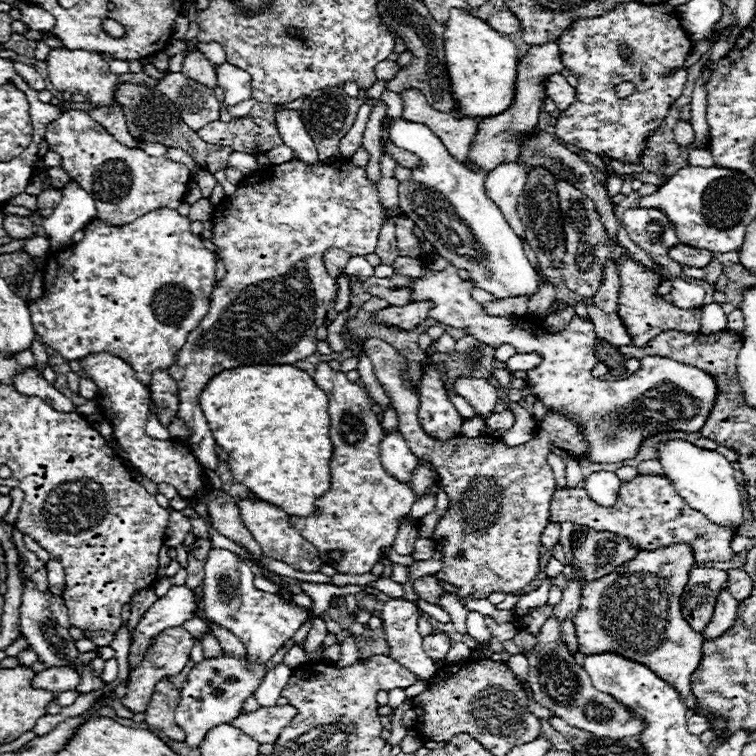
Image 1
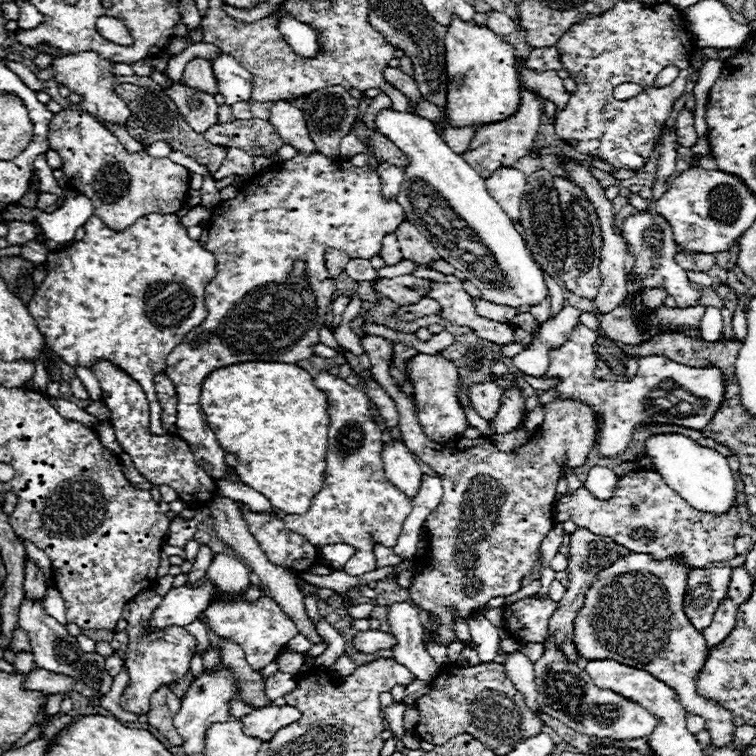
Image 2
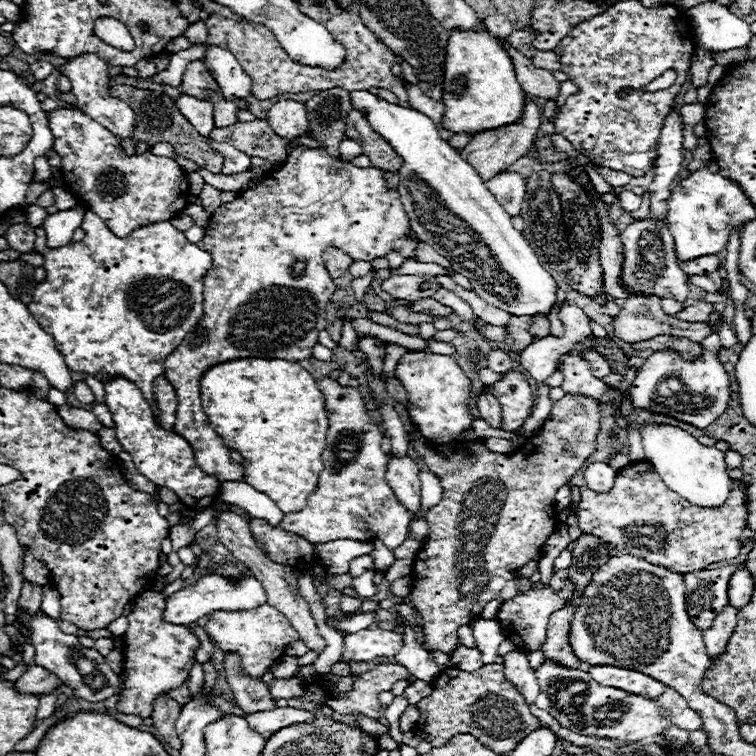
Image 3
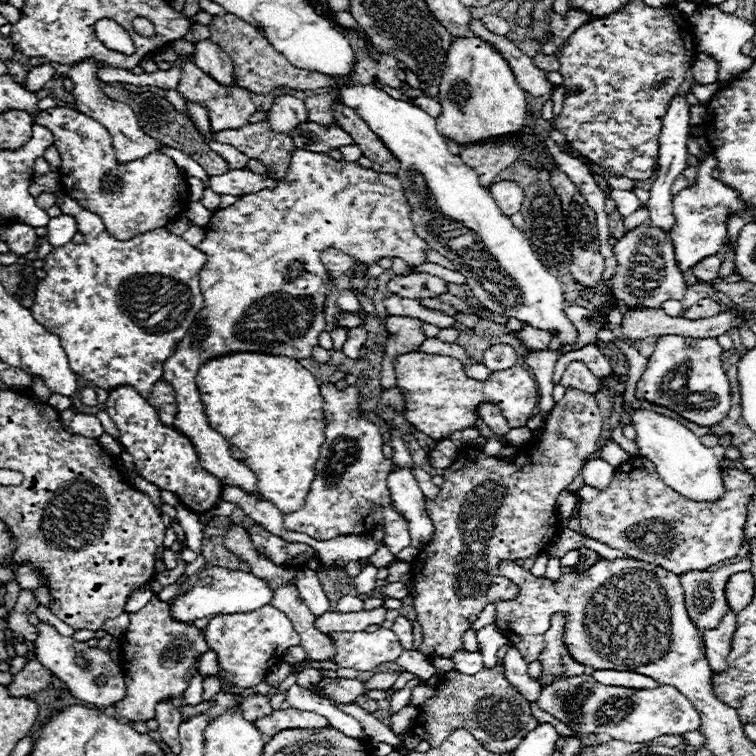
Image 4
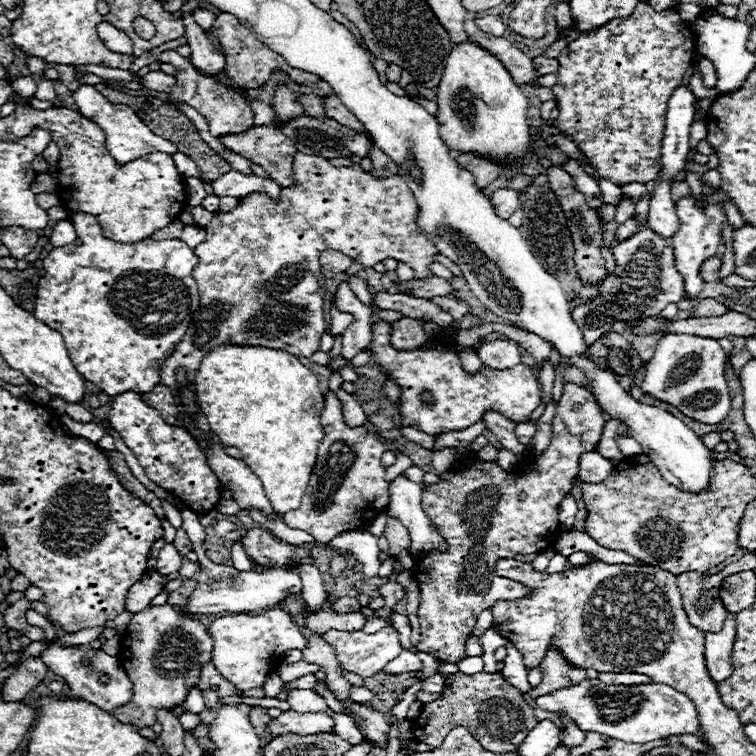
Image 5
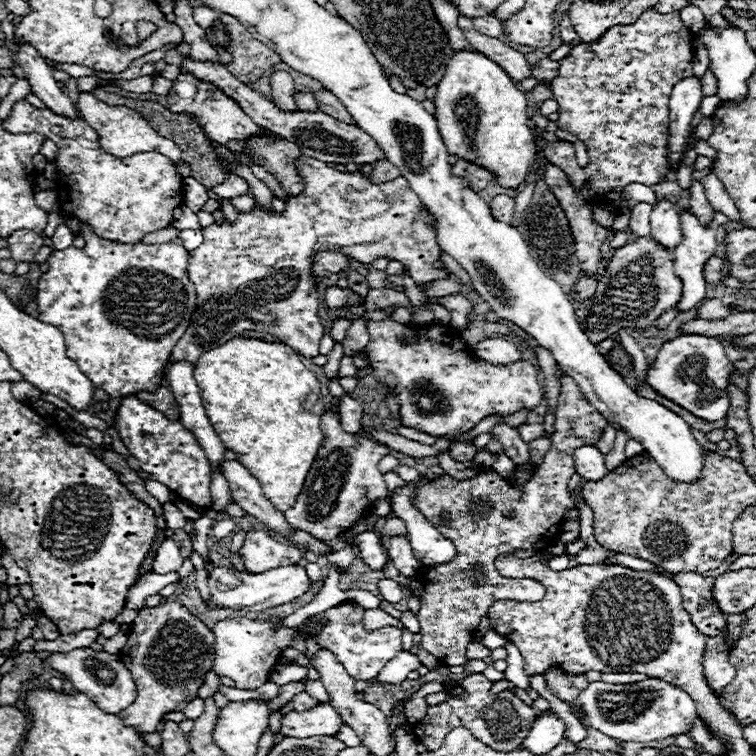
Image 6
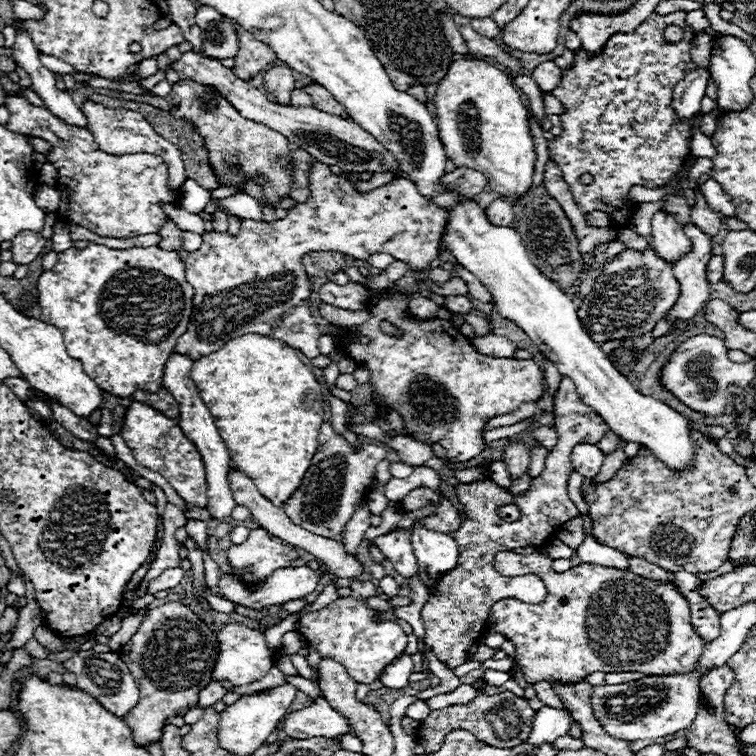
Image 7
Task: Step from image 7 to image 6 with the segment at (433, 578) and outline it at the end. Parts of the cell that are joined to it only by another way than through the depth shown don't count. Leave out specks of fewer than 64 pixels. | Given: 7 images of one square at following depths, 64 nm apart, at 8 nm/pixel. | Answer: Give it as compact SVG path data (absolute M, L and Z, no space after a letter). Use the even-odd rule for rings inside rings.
M431 479L423 480L412 488L404 488L400 490L392 500L392 514L402 518L408 526L408 540L412 544L412 550L416 560L420 560L420 564L424 568L436 566L436 564L446 564L452 562L456 556L456 548L452 544L452 540L448 540L444 534L440 534L424 516L420 510L416 510L410 502L410 498L414 496L414 490L427 484Z

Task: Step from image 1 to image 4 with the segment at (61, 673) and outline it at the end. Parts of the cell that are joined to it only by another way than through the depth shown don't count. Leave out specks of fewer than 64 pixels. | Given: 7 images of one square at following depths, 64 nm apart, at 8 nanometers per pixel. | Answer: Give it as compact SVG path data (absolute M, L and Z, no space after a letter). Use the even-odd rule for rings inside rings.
M28 660L26 666L14 676L14 680L6 686L10 696L28 696L32 692L44 690L52 684L52 672L48 668L44 668L44 664L40 664L38 660Z

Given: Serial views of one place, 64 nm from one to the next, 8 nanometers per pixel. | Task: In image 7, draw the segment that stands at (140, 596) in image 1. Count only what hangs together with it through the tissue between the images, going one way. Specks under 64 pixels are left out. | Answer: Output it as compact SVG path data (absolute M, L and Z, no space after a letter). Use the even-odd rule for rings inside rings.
M166 602L150 610L144 624L118 654L140 688L140 704L132 708L134 712L124 716L124 722L132 728L136 744L148 746L152 742L160 742L166 718L184 716L198 704L198 692L212 680L220 644L216 632L188 606L180 602Z

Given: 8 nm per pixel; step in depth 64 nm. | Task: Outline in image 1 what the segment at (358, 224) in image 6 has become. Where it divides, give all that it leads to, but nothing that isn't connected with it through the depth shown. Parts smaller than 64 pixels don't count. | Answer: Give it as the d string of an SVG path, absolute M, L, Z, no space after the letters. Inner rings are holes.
M294 158L294 160L284 162L284 164L272 164L272 166L268 166L268 168L262 168L262 170L258 170L258 172L242 178L242 182L238 184L236 192L234 192L232 196L226 196L226 198L220 200L220 204L214 208L214 216L212 216L210 222L212 222L212 232L214 232L212 244L216 244L216 248L220 250L220 260L222 260L224 266L226 266L226 276L224 276L220 282L216 282L216 286L214 286L214 290L212 290L212 294L210 294L210 312L208 312L208 316L204 316L204 320L200 322L200 326L188 334L184 348L180 348L178 354L176 354L176 362L168 368L168 374L170 374L170 376L176 380L176 384L178 384L178 396L180 396L178 418L184 420L186 426L190 428L190 432L192 432L190 438L188 438L188 446L192 448L192 452L194 452L194 456L198 458L198 462L200 462L202 468L206 468L206 470L216 470L216 468L218 468L216 440L214 440L212 430L208 428L208 420L204 418L204 412L202 412L200 404L198 404L198 398L200 398L200 394L202 394L202 388L206 386L206 380L210 380L212 376L220 374L222 370L230 370L230 368L238 368L238 366L250 366L250 364L294 364L294 360L298 362L298 360L304 360L304 358L312 356L312 354L316 352L316 342L318 342L318 340L316 340L316 330L318 330L320 326L324 326L324 322L326 322L326 312L328 312L328 308L330 308L330 304L334 302L336 292L338 292L336 280L330 278L328 272L326 272L326 268L324 268L322 256L324 256L326 248L332 248L332 246L334 246L334 248L344 248L344 250L350 252L352 256L372 254L372 252L376 250L378 234L380 234L380 230L382 230L382 224L386 222L386 216L398 218L400 214L402 214L400 208L394 208L392 212L388 212L388 210L380 204L378 186L368 180L364 168L358 168L358 166L350 164L350 162L336 162L336 166L334 166L334 164L326 164L326 162L320 160L320 162L314 164L314 166L306 166L302 160Z

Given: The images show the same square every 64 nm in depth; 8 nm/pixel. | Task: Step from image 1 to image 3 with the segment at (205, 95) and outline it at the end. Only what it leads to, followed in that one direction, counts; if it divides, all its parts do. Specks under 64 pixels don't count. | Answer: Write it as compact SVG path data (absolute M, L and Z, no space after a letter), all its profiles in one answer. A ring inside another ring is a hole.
M180 96L178 98L178 108L184 112L186 120L202 134L210 136L214 128L214 106L206 100L196 100L194 96Z

